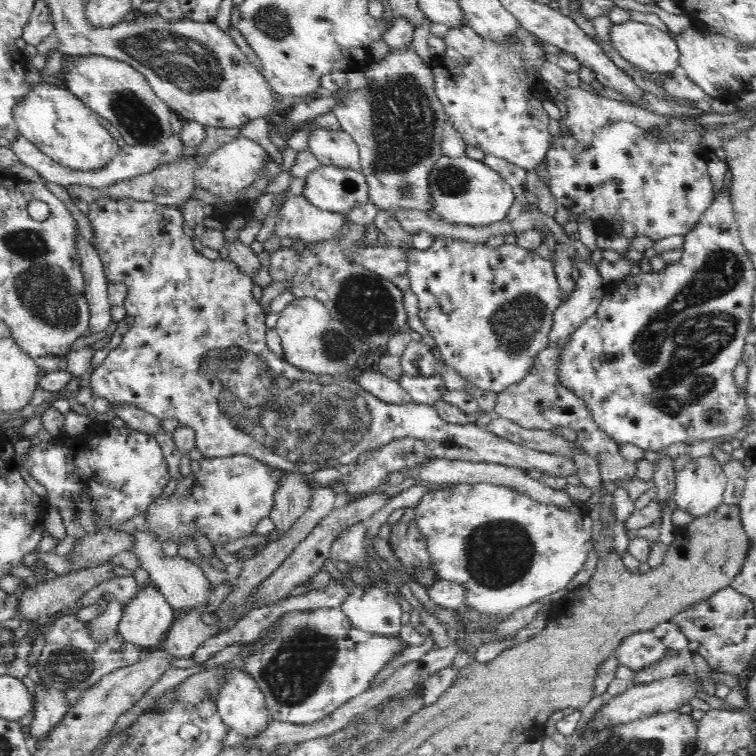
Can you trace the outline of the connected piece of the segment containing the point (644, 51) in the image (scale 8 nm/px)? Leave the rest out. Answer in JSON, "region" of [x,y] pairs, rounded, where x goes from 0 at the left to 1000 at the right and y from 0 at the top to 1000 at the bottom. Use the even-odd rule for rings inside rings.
{"region":[[[832,24],[828,29],[811,30],[808,34],[808,60],[819,69],[823,77],[857,95],[889,98],[899,89],[898,65],[894,53],[881,42]]]}

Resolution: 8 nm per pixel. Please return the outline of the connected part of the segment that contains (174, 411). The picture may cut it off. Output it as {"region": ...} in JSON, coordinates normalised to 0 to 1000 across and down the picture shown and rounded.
{"region":[[[132,263],[118,269],[116,295],[122,303],[122,321],[131,333],[135,345],[135,357],[143,376],[167,376],[171,386],[163,403],[168,415],[179,422],[179,427],[171,438],[161,446],[161,452],[156,455],[143,468],[143,472],[126,487],[119,501],[120,529],[124,526],[140,526],[146,532],[146,540],[167,541],[177,540],[190,542],[190,546],[206,550],[212,557],[222,557],[233,553],[239,562],[257,565],[258,587],[270,604],[306,604],[310,602],[328,602],[337,610],[344,610],[351,615],[368,622],[378,622],[381,626],[410,627],[431,618],[444,618],[447,614],[460,614],[468,618],[481,602],[491,602],[500,594],[505,594],[515,585],[525,579],[545,578],[562,581],[562,586],[573,598],[577,607],[593,607],[622,610],[628,612],[656,612],[673,618],[693,620],[696,624],[702,619],[709,619],[720,627],[739,632],[751,632],[765,627],[765,616],[757,604],[745,604],[737,601],[725,601],[683,587],[671,579],[664,579],[648,569],[634,566],[627,561],[606,563],[595,561],[582,552],[574,537],[556,534],[542,529],[542,532],[516,533],[503,529],[496,522],[489,521],[478,513],[471,504],[462,503],[451,493],[422,495],[415,491],[399,489],[392,483],[378,478],[373,472],[361,468],[352,456],[351,442],[354,433],[349,429],[351,415],[347,403],[333,392],[335,369],[317,358],[317,353],[307,344],[286,343],[279,345],[257,329],[257,320],[249,313],[241,299],[243,299],[242,286],[237,274],[213,271],[205,267],[185,267],[180,263]]]}

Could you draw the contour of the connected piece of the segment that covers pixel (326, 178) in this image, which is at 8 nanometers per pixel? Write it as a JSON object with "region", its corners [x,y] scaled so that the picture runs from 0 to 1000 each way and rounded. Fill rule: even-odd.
{"region":[[[423,218],[406,233],[406,242],[399,258],[413,270],[417,270],[423,278],[433,278],[458,286],[474,272],[481,272],[488,269],[488,243],[485,235],[478,225],[466,225],[463,222],[450,222],[446,220]]]}

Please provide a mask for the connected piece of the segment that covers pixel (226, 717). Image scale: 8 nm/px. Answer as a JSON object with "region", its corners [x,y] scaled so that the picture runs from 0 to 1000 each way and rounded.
{"region":[[[313,885],[300,898],[284,934],[299,966],[325,976],[348,970],[358,956],[349,917],[325,886]]]}

